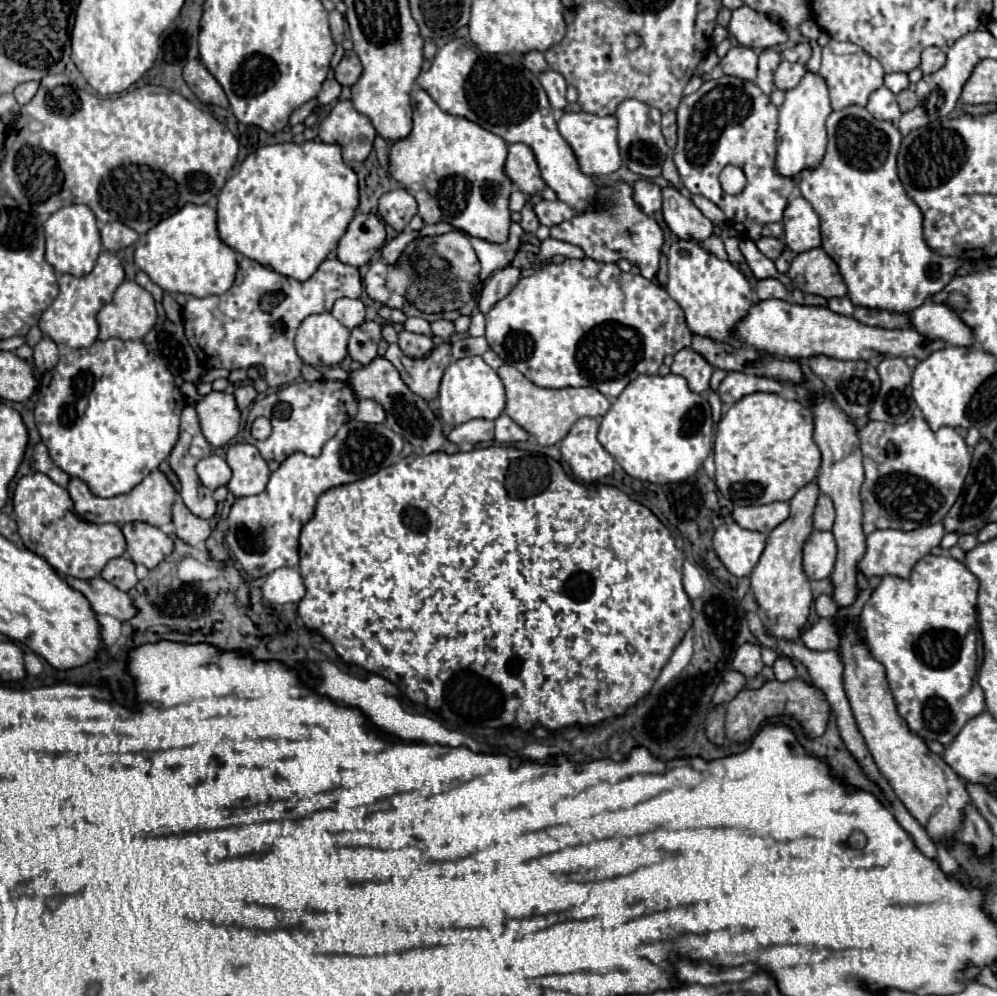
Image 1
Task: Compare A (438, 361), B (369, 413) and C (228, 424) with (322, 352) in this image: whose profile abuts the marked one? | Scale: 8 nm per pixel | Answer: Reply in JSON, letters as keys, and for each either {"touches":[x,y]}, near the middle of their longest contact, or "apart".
{"A":"apart","B":"apart","C":"apart"}

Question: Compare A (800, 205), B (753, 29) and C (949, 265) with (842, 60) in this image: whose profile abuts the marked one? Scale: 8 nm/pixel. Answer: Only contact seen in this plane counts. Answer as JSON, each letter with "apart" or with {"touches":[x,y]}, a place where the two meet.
{"A":"apart","B":"apart","C":{"touches":[848,105]}}

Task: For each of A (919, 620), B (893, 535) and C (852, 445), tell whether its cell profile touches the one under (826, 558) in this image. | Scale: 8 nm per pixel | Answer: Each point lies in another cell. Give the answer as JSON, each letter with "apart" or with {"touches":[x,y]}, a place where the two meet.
{"A":"apart","B":"apart","C":{"touches":[836,553]}}

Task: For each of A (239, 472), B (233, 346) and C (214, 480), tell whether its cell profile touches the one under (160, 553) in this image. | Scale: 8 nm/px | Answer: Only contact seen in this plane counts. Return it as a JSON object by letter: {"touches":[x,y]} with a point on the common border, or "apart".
{"A":"apart","B":"apart","C":"apart"}

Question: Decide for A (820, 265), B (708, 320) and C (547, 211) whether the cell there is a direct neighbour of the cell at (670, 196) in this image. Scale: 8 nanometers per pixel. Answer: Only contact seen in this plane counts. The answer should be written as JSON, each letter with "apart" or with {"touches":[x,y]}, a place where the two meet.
{"A":"apart","B":{"touches":[690,237]},"C":"apart"}

